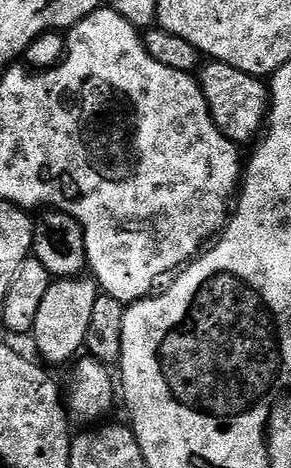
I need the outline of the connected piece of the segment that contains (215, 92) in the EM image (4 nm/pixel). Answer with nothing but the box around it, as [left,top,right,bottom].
[201,61,270,145]

